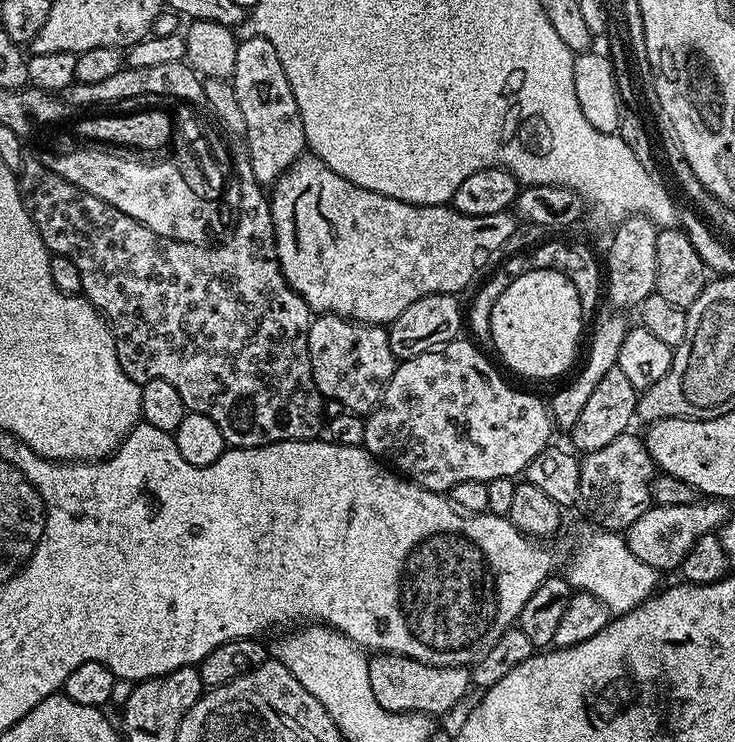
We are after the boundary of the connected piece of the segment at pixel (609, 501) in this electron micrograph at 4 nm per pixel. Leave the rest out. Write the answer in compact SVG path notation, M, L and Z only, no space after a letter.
M625 434L614 438L610 446L602 446L602 450L583 453L580 460L580 498L586 511L592 515L591 523L605 530L627 530L635 520L653 503L652 485L658 467L648 453L645 441L638 435Z

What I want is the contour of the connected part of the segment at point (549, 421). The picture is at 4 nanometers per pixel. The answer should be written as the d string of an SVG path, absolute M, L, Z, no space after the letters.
M457 338L444 345L443 348L436 348L433 352L426 354L418 354L409 360L401 360L396 365L394 374L390 378L390 382L386 386L386 390L382 394L379 404L367 413L364 425L366 426L366 438L363 447L368 449L370 455L375 456L377 460L385 465L391 466L397 473L403 474L407 479L412 480L416 484L422 485L426 490L438 492L441 494L451 493L454 486L458 486L458 482L482 482L487 484L489 480L494 478L513 478L519 477L523 473L524 467L530 462L530 458L534 458L534 454L538 454L543 448L549 447L548 440L554 433L554 421L549 405L544 404L536 396L531 396L528 392L519 392L516 388L511 388L506 381L500 377L501 369L491 364L478 349L477 345L471 339Z

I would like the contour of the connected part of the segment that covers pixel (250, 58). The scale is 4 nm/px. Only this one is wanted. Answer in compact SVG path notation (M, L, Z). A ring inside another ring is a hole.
M249 34L243 37L237 46L231 81L234 95L238 97L238 107L242 110L243 137L248 142L254 178L260 185L271 186L306 152L302 114L298 114L298 102L294 102L294 90L290 90L286 70L282 70L282 61L278 59L278 50L274 50L264 36Z

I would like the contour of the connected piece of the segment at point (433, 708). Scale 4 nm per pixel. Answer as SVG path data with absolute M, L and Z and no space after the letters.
M389 652L376 654L368 661L366 683L374 690L378 706L387 712L425 712L440 718L443 712L456 708L473 687L472 674L467 667L439 668L418 662L414 658L395 656Z

